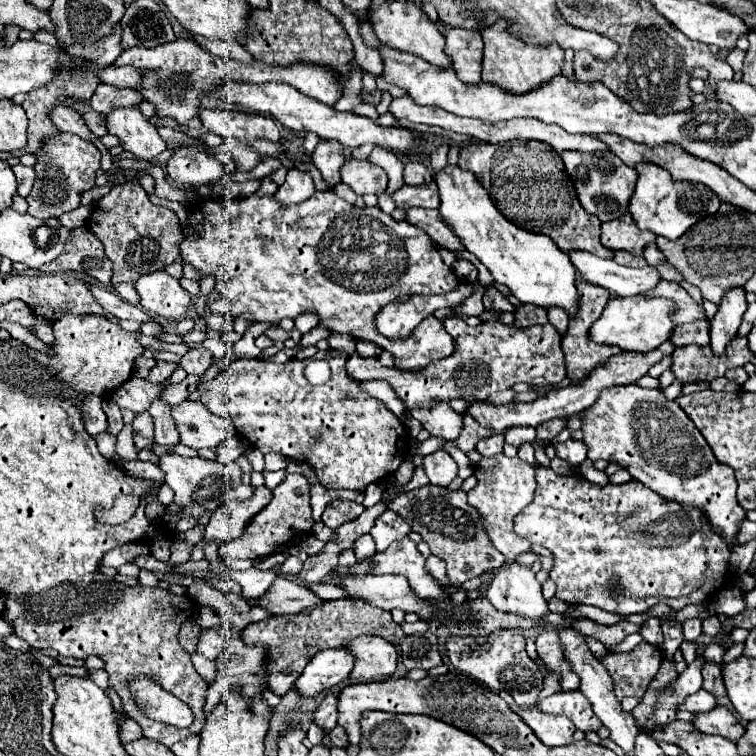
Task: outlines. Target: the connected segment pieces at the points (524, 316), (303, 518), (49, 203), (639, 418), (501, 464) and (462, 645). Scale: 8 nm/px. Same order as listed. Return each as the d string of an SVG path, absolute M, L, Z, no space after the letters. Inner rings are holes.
M520 305L516 315L516 327L530 327L530 325L544 325L548 323L546 317L546 309L544 307L536 307L536 305Z
M286 475L286 479L274 489L274 497L268 503L268 507L264 511L260 511L260 515L256 515L256 519L252 519L252 523L246 527L246 531L240 539L220 545L220 553L224 559L256 561L260 557L268 557L268 555L276 553L282 545L286 545L294 539L294 535L296 535L294 523L298 523L298 535L310 533L312 525L314 525L312 509L310 509L310 485L308 485L306 477L302 477L302 475Z
M58 133L56 137L46 137L40 145L40 151L36 157L36 183L32 187L32 193L26 197L28 201L28 213L38 219L52 219L60 217L66 211L74 211L80 205L82 193L90 191L94 187L96 171L100 167L100 151L90 143L80 139L72 133Z
M638 385L608 387L600 391L594 405L590 405L582 415L580 429L584 433L582 441L588 447L588 459L592 463L598 459L614 461L654 493L690 507L700 507L708 515L714 531L718 531L718 535L726 539L726 543L736 543L738 525L744 521L744 509L736 501L734 471L714 457L710 445L690 421L690 417L684 415L682 407L676 401L668 401L660 389L644 389Z
M504 453L496 457L482 457L474 469L474 477L478 479L478 483L472 491L468 491L468 503L480 513L486 535L492 539L494 547L506 559L516 559L520 553L530 549L530 543L518 537L512 525L514 517L532 501L532 495L536 491L534 471L536 471L534 465L522 461L520 457L506 457Z
M504 629L486 637L448 637L446 657L456 671L466 673L494 691L508 691L518 705L534 705L542 691L542 673L526 653L526 635L516 629Z

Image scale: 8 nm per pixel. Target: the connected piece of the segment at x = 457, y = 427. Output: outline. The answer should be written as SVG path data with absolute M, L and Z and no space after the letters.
M434 403L430 407L412 407L410 415L418 419L430 435L442 437L442 439L452 439L452 441L458 439L464 427L462 415L458 415L450 407L450 403Z

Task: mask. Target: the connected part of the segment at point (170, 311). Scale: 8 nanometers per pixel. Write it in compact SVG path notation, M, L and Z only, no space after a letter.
M166 271L142 275L134 283L134 289L140 297L140 305L150 315L160 315L178 321L188 311L190 295L180 287L178 279L170 277Z

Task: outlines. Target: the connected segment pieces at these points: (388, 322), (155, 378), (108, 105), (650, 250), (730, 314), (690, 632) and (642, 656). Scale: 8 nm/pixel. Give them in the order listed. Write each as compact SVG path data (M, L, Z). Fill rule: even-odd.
M460 281L454 291L442 295L412 295L406 303L392 303L376 315L376 327L382 335L392 339L404 339L414 327L434 311L442 307L458 307L468 295L472 295L474 285Z
M158 363L152 369L152 373L148 375L148 381L152 381L152 383L164 383L164 379L168 379L178 367L180 367L178 363L174 363L174 367L170 367L170 363Z
M98 85L98 89L90 97L90 107L98 113L108 113L112 107L122 105L140 105L144 97L138 91L112 91L112 87Z
M652 243L652 245L648 245L646 249L644 249L644 257L646 257L646 261L648 261L648 265L652 265L652 267L656 267L660 261L666 261L664 259L664 255L660 253L660 249Z
M732 287L724 293L718 313L710 321L710 347L716 351L716 355L722 355L726 345L736 337L746 307L748 303L744 287Z
M688 619L682 623L682 629L684 629L686 641L696 641L702 635L702 621L700 619Z
M640 641L628 653L606 653L600 663L606 667L610 677L614 679L616 699L624 697L642 697L648 689L650 681L660 669L662 651L648 641Z

